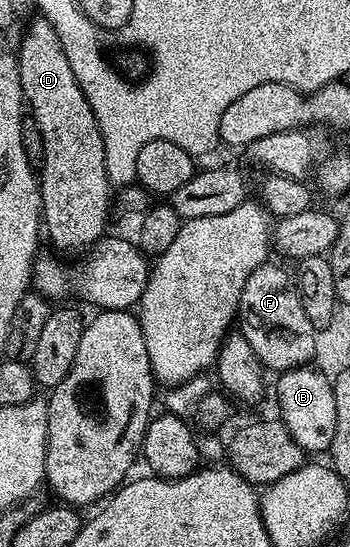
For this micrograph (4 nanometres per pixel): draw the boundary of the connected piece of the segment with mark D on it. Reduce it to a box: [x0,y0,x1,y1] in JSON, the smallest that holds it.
[17,17,113,252]

